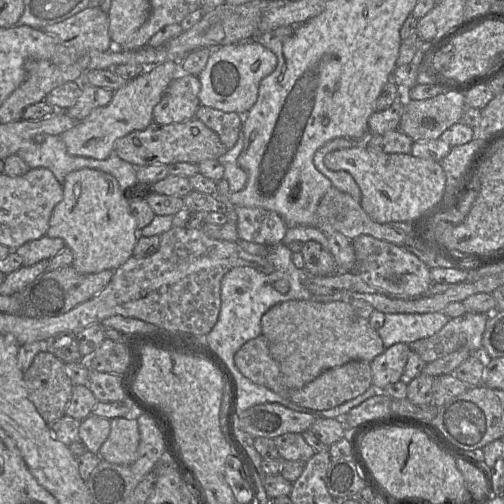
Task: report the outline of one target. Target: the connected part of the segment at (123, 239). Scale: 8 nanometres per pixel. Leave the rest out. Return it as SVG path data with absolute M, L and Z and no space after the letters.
M82 168L64 179L63 199L54 207L47 235L62 238L73 254L72 266L81 274L115 270L131 256L139 229L129 206L129 198L109 173Z

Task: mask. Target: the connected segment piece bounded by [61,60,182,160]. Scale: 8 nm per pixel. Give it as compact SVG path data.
M168 60L130 80L125 87L114 92L113 99L107 106L94 109L85 120L61 134L68 153L97 160L114 154L114 145L118 139L134 131L145 130L154 123L155 106L180 73L180 64L175 60Z

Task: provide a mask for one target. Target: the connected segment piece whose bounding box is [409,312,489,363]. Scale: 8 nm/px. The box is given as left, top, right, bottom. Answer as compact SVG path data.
M466 312L449 319L436 334L409 344L410 348L426 363L460 349L481 355L482 337L488 317L488 314Z

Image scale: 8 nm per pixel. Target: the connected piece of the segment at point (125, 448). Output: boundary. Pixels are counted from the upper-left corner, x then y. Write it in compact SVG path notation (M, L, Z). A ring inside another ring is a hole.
M126 417L110 419L110 433L98 452L104 461L129 465L137 458L139 446L139 428L137 420Z

